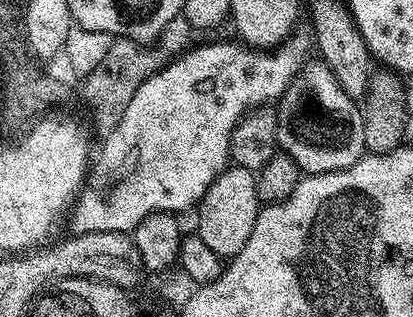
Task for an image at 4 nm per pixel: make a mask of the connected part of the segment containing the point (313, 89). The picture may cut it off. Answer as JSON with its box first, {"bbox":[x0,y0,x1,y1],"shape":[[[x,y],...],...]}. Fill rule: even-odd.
{"bbox":[277,63,367,176],"shape":[[[307,63],[298,76],[291,81],[277,104],[277,138],[279,147],[298,166],[300,173],[316,176],[322,172],[336,172],[353,166],[367,152],[363,108],[341,90],[337,78],[329,65]]]}

